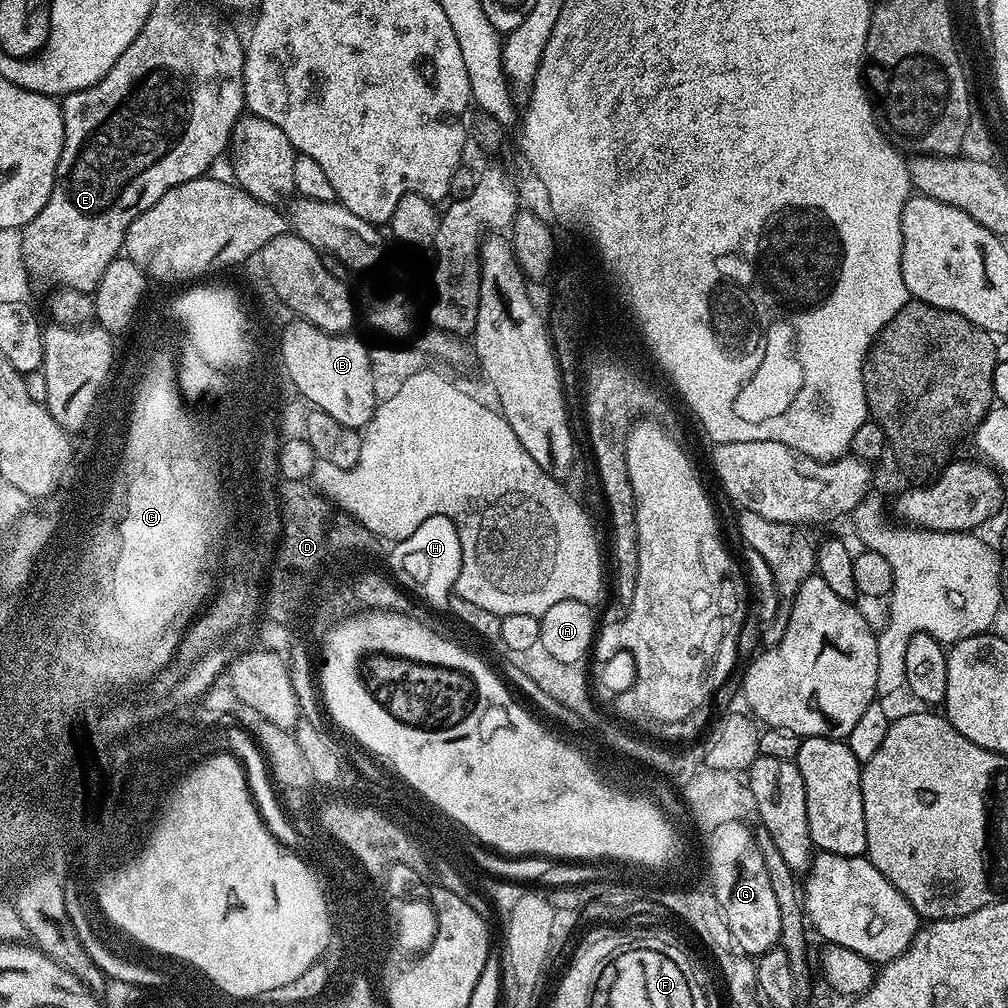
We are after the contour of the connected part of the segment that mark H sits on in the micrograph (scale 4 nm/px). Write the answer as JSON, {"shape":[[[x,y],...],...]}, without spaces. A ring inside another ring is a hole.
{"shape":[[[429,510],[428,516],[422,517],[410,532],[402,534],[385,534],[379,532],[378,526],[368,525],[373,547],[379,547],[384,553],[385,565],[389,565],[406,582],[405,587],[414,590],[431,609],[445,611],[450,599],[450,590],[457,586],[457,580],[465,573],[466,567],[466,542],[460,532],[460,523],[454,522],[450,510]]]}

